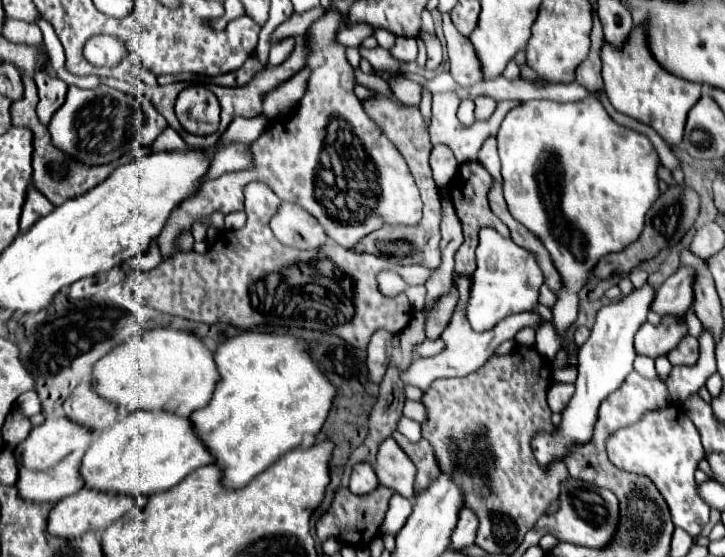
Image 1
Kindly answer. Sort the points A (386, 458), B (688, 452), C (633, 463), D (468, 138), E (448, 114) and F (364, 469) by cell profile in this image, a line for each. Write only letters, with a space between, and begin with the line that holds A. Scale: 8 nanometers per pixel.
A
B C
D E
F

